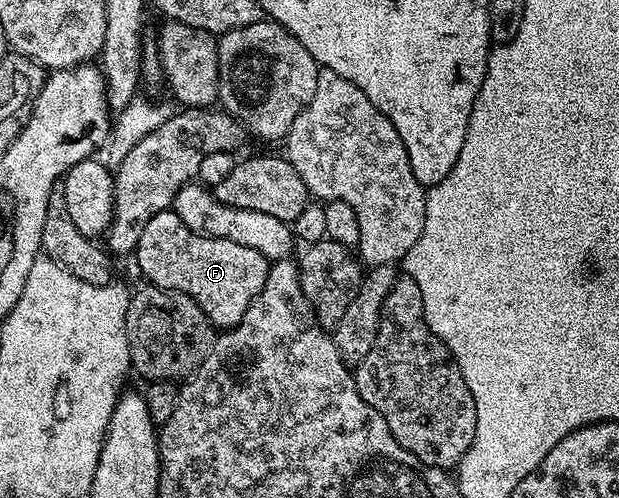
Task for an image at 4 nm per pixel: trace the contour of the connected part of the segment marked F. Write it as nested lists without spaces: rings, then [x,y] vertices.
[[[171,211],[154,215],[154,219],[146,223],[134,260],[144,272],[145,282],[190,295],[213,327],[220,331],[232,329],[242,315],[246,315],[250,303],[254,303],[258,291],[262,291],[266,283],[270,264],[254,247],[242,247],[242,243],[230,243],[230,239],[203,237],[201,233],[190,231],[190,227]]]

